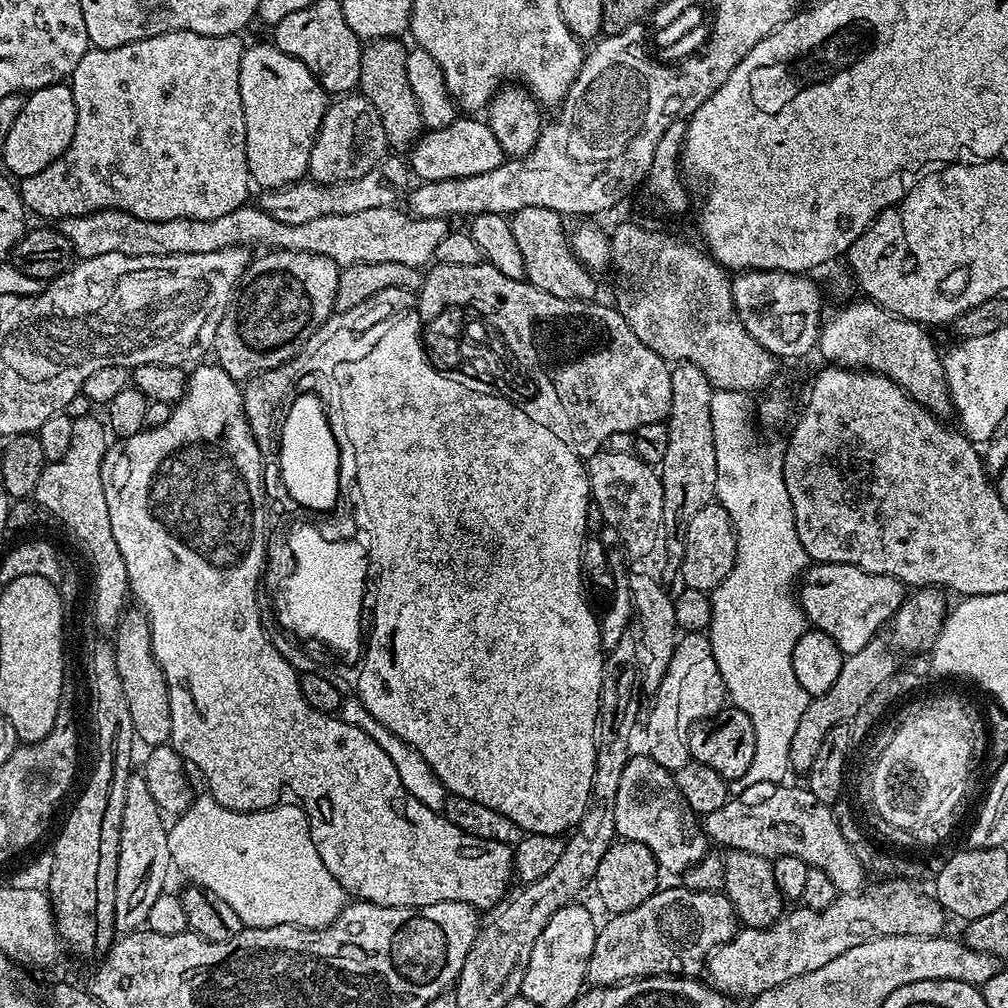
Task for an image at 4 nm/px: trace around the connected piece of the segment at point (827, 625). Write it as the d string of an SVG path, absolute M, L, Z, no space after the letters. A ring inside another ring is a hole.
M813 563L799 577L798 599L809 625L815 631L826 633L845 657L849 657L877 639L876 631L883 624L885 627L904 604L906 585L893 576L870 574L858 566Z

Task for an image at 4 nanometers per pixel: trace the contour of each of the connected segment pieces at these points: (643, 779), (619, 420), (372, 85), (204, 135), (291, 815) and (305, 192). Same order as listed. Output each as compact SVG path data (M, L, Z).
M647 754L633 755L622 770L614 805L614 826L617 837L642 842L667 875L683 875L710 852L710 841L698 827L697 813L692 812L682 798L675 775Z
M487 262L474 266L433 263L423 277L418 295L420 316L436 316L440 304L464 304L464 300L472 300L480 312L488 312L488 316L508 332L512 344L532 348L528 356L540 356L540 360L548 364L548 421L544 425L546 430L558 434L574 454L582 458L593 456L607 445L612 434L635 433L636 428L646 426L646 422L667 421L672 377L669 361L654 354L654 350L650 350L650 346L646 346L646 342L626 326L626 318L622 318L611 303L554 298L554 294L538 290L525 279L506 278L506 274L494 270L494 266Z
M399 39L369 40L360 49L359 95L367 98L370 106L378 110L382 118L382 130L386 130L389 149L396 154L404 154L420 139L425 131L422 114L418 110L418 100L410 82L406 78L406 58L409 49L400 45Z
M163 32L154 38L142 38L117 48L89 47L87 54L74 66L70 77L70 87L74 94L76 125L74 138L70 146L46 170L38 174L25 176L19 181L18 191L25 209L36 216L45 216L45 221L59 222L71 216L85 216L91 212L100 212L103 208L117 208L120 212L129 212L143 220L209 220L222 218L230 210L238 210L249 203L248 188L250 177L246 162L246 118L242 110L242 94L238 86L238 74L245 45L240 44L241 37L211 36L193 32Z
M211 794L203 795L197 795L168 828L170 858L175 871L185 872L193 885L214 890L222 902L234 909L246 928L283 924L293 924L295 928L326 928L334 923L344 909L346 893L330 870L326 870L322 858L318 858L318 850L310 838L308 815L299 803L281 802L261 812L235 812L222 806Z
M385 154L373 168L366 170L362 178L354 178L350 182L341 184L320 184L317 180L305 178L294 184L287 184L284 188L273 188L263 193L264 197L258 200L259 207L264 209L266 214L278 218L278 222L297 224L298 222L310 222L313 218L322 218L326 214L359 214L361 210L378 210L378 206L393 207L396 200L409 191L408 176L410 177L410 164L407 159L396 154Z

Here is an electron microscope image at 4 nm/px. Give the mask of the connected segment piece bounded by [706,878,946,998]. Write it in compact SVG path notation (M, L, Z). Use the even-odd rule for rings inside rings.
M887 878L872 883L855 894L837 895L836 901L821 912L796 906L793 912L792 909L785 911L784 915L768 928L741 927L735 936L731 936L722 946L718 946L708 955L707 979L716 991L723 992L729 997L735 998L741 992L745 998L751 998L760 996L766 990L774 990L774 986L782 986L802 974L810 974L810 970L818 970L818 966L826 966L826 962L834 962L838 954L846 954L846 950L866 942L873 936L938 936L945 931L945 910L936 901L935 895L928 893L927 896L920 889L923 887L917 886L911 880Z

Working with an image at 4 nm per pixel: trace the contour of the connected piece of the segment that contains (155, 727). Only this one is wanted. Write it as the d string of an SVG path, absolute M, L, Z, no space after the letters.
M125 611L114 629L114 662L118 666L118 675L122 678L126 702L130 706L130 722L134 722L136 740L146 744L145 746L167 744L172 738L170 694L162 666L158 666L158 658L154 656L148 617L143 611L135 611Z

